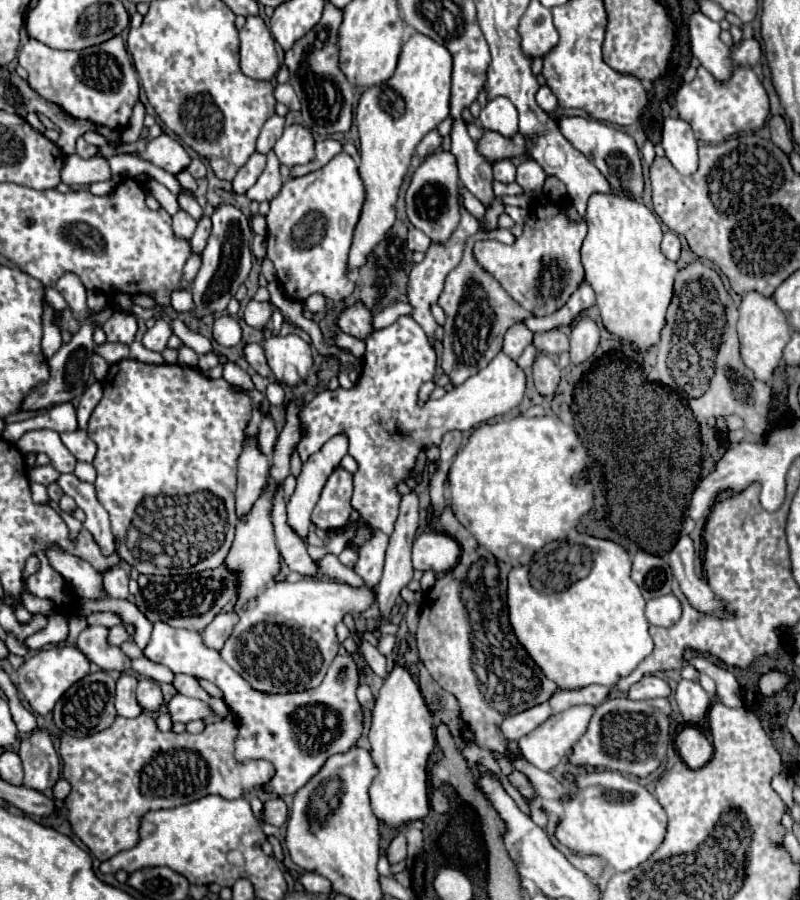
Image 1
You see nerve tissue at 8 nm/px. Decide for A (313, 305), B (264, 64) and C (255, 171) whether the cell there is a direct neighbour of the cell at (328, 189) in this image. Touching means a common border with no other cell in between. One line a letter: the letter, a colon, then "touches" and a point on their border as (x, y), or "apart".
A: touches (316, 293)
B: apart
C: apart

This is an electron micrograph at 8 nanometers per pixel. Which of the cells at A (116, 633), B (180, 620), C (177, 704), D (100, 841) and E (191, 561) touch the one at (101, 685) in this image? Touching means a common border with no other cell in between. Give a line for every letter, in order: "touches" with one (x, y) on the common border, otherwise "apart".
A: apart
B: apart
C: apart
D: touches (90, 734)
E: apart

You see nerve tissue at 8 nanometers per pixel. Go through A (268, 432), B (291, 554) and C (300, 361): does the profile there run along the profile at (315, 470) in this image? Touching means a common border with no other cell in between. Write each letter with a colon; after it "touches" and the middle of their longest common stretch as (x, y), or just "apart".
A: apart
B: touches (289, 524)
C: apart

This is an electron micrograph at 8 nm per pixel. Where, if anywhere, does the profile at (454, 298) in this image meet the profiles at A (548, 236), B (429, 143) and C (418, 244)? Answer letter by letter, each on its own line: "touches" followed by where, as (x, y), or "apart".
A: touches (492, 276)
B: apart
C: apart

